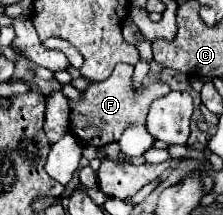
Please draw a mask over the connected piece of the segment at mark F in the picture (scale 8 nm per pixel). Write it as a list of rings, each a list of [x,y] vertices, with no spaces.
[[[117,64],[113,74],[105,82],[91,84],[85,90],[85,98],[81,104],[69,102],[69,129],[85,146],[103,148],[111,142],[117,142],[121,138],[121,134],[125,132],[125,126],[146,123],[147,114],[149,114],[147,110],[149,110],[153,98],[161,98],[161,96],[169,94],[169,86],[163,82],[153,82],[153,84],[145,86],[139,94],[133,94],[129,88],[131,76],[133,76],[133,66]]]

